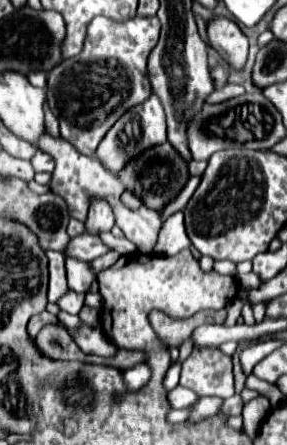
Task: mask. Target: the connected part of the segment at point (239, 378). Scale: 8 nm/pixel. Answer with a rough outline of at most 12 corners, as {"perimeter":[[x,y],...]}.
{"perimeter":[[242,344],[234,352],[234,386],[238,394],[242,392],[246,374],[240,366],[240,352],[258,344]]}

